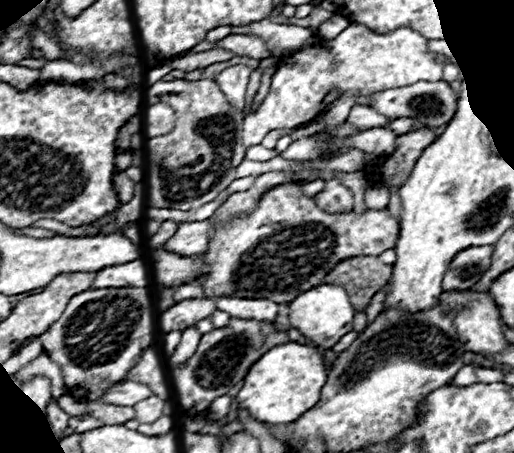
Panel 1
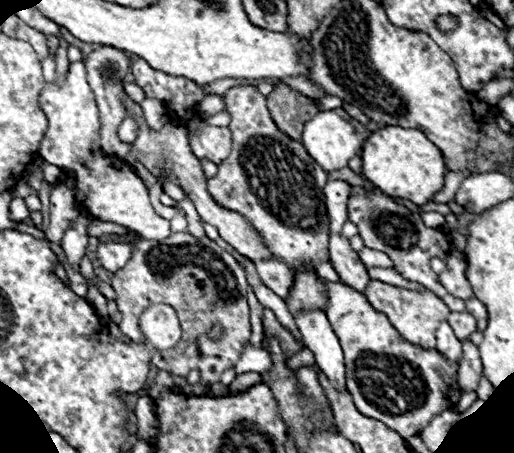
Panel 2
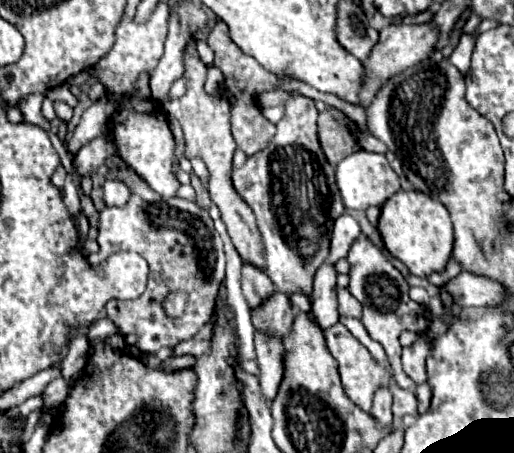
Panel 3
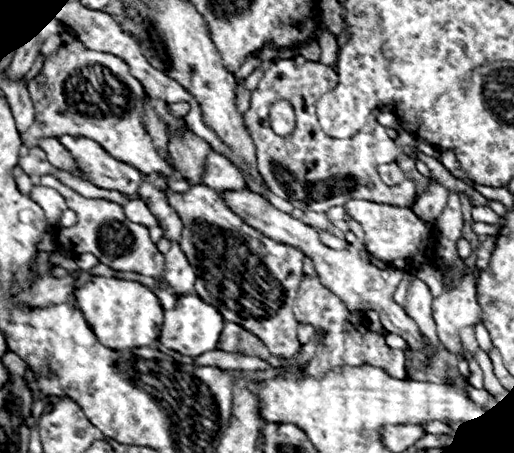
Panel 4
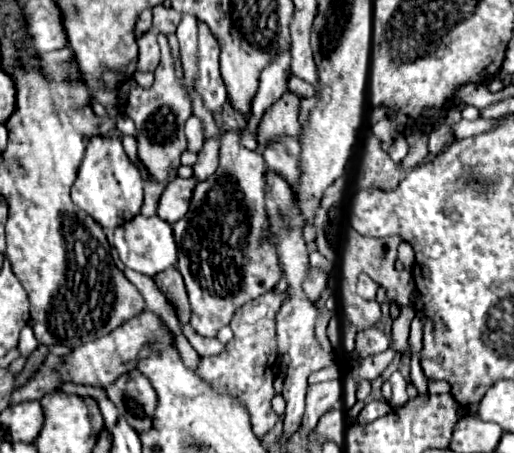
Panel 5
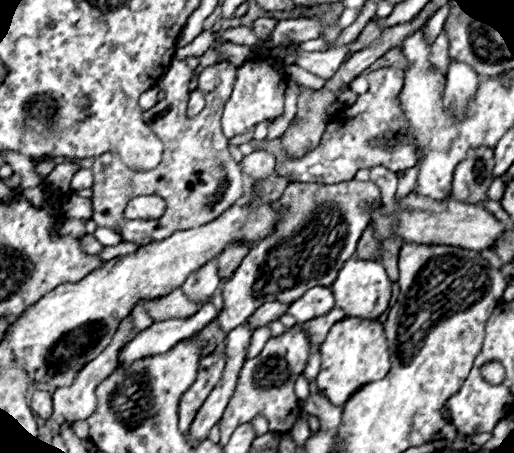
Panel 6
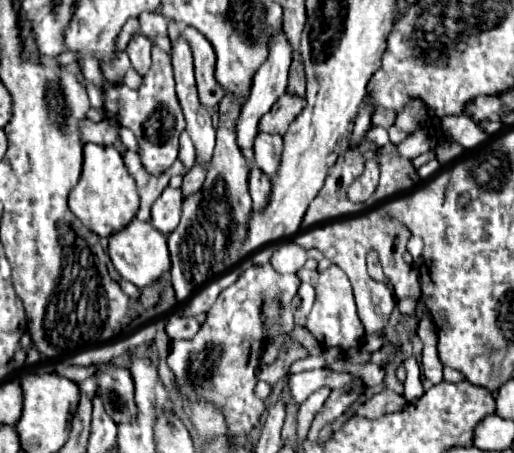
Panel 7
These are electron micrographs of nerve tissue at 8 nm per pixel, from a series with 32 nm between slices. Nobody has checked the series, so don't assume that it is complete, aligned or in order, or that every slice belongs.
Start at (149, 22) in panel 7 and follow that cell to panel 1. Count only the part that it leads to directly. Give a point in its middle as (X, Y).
(149, 408)

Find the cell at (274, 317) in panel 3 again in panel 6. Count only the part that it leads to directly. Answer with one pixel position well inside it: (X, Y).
(178, 303)

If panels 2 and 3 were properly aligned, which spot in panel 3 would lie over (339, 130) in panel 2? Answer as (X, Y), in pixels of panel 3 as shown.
(372, 174)

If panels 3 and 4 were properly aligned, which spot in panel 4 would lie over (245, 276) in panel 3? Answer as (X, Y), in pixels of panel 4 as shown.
(239, 178)

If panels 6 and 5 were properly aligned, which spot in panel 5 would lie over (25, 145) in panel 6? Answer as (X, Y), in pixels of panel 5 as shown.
(467, 144)

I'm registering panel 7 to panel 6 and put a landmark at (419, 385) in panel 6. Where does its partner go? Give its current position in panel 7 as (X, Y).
(35, 211)

